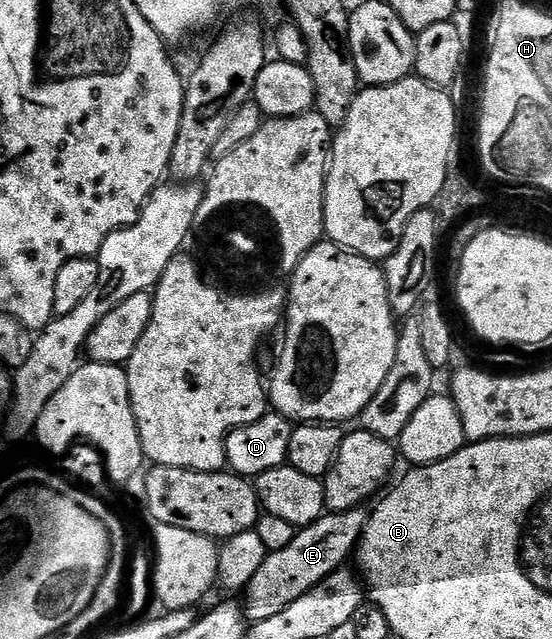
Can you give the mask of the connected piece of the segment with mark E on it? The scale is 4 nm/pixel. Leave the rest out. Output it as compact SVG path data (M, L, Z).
M363 507L352 511L325 513L317 521L313 521L313 525L298 528L289 545L270 552L267 560L259 564L257 570L253 572L245 588L245 594L247 594L245 610L248 620L257 623L273 617L276 613L285 613L285 608L293 605L293 601L297 601L297 597L305 597L305 593L309 593L314 587L321 585L321 581L325 581L325 577L329 577L344 566L348 562L347 558L350 555L352 558L356 554L359 539L363 536L363 530L367 524L367 516L368 512Z

